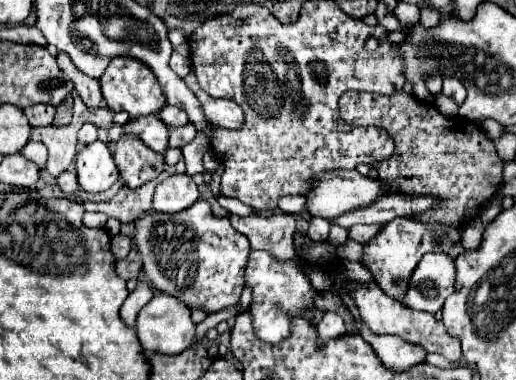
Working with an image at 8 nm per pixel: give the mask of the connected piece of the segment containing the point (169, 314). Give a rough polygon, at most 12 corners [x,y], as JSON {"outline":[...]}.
{"outline":[[156,294],[138,314],[142,348],[184,352],[196,338],[192,310]]}

